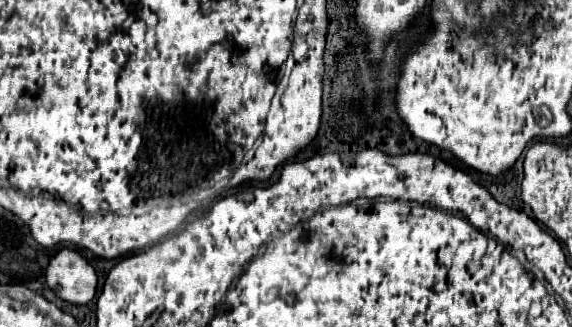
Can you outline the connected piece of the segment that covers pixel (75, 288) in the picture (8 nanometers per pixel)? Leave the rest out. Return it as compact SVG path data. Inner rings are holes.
M61 248L47 266L47 286L71 304L87 304L97 290L97 274L89 262L69 248Z

